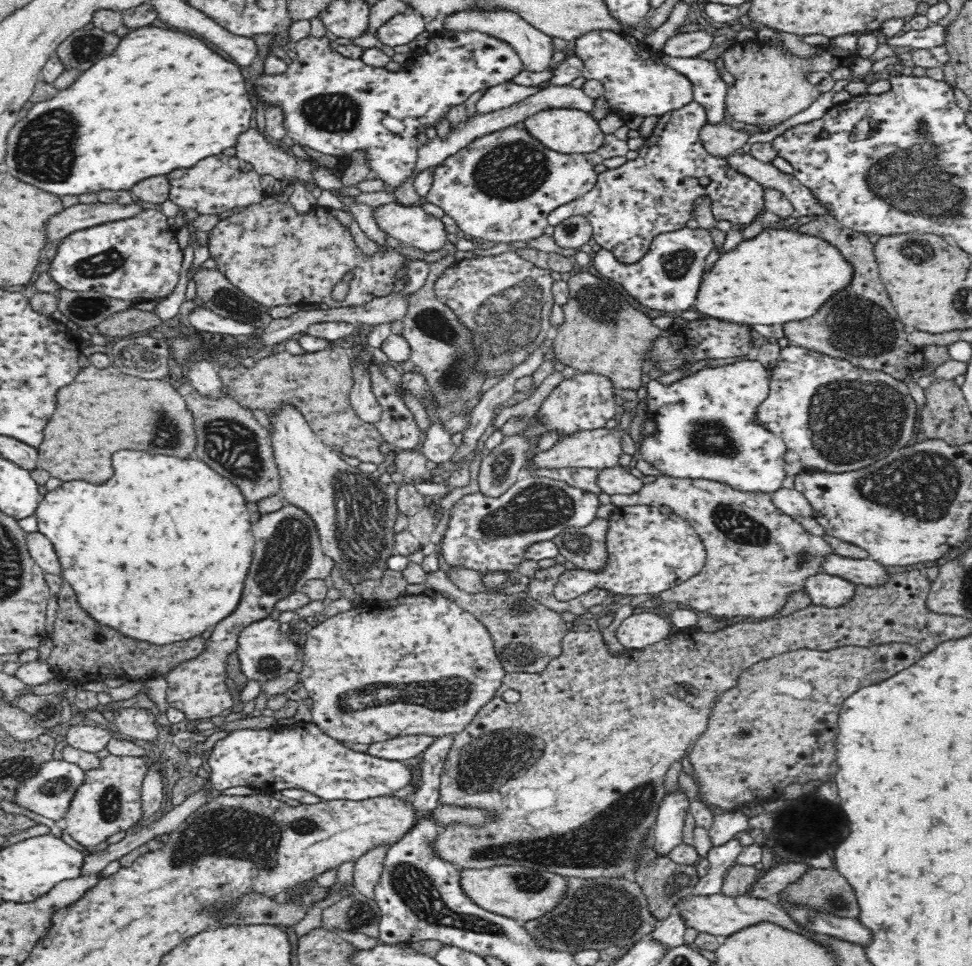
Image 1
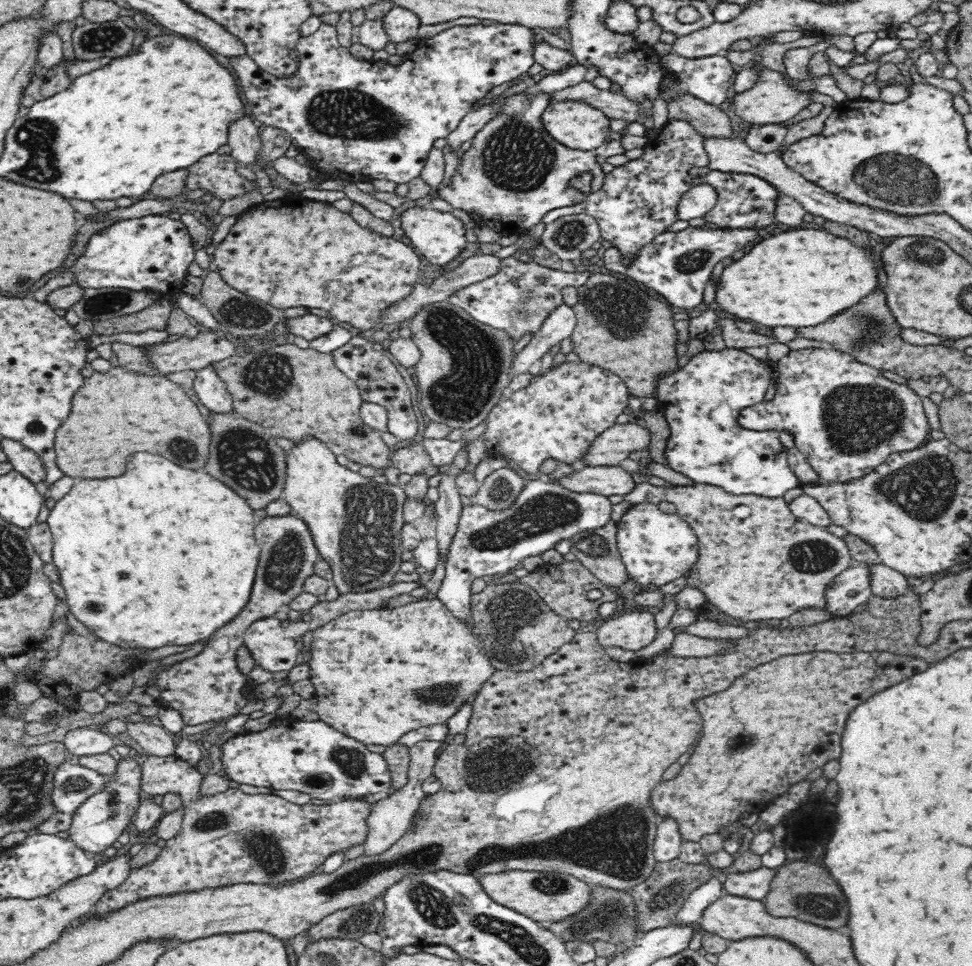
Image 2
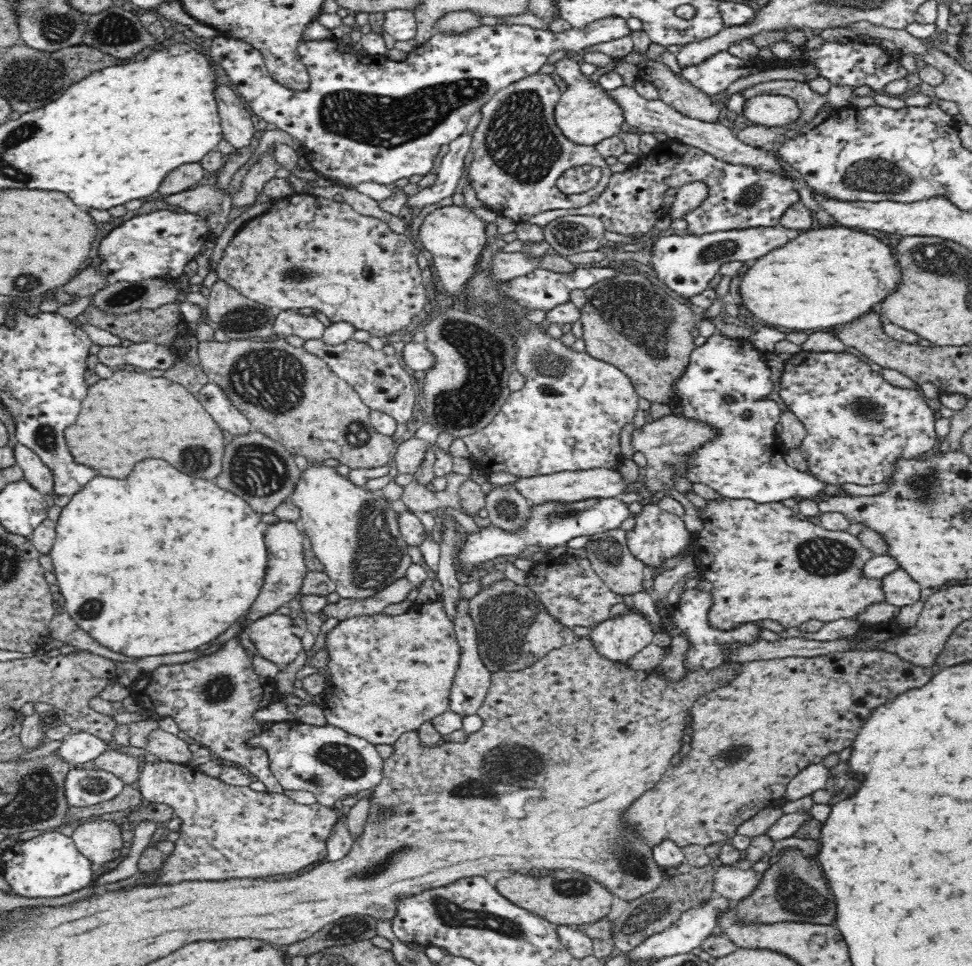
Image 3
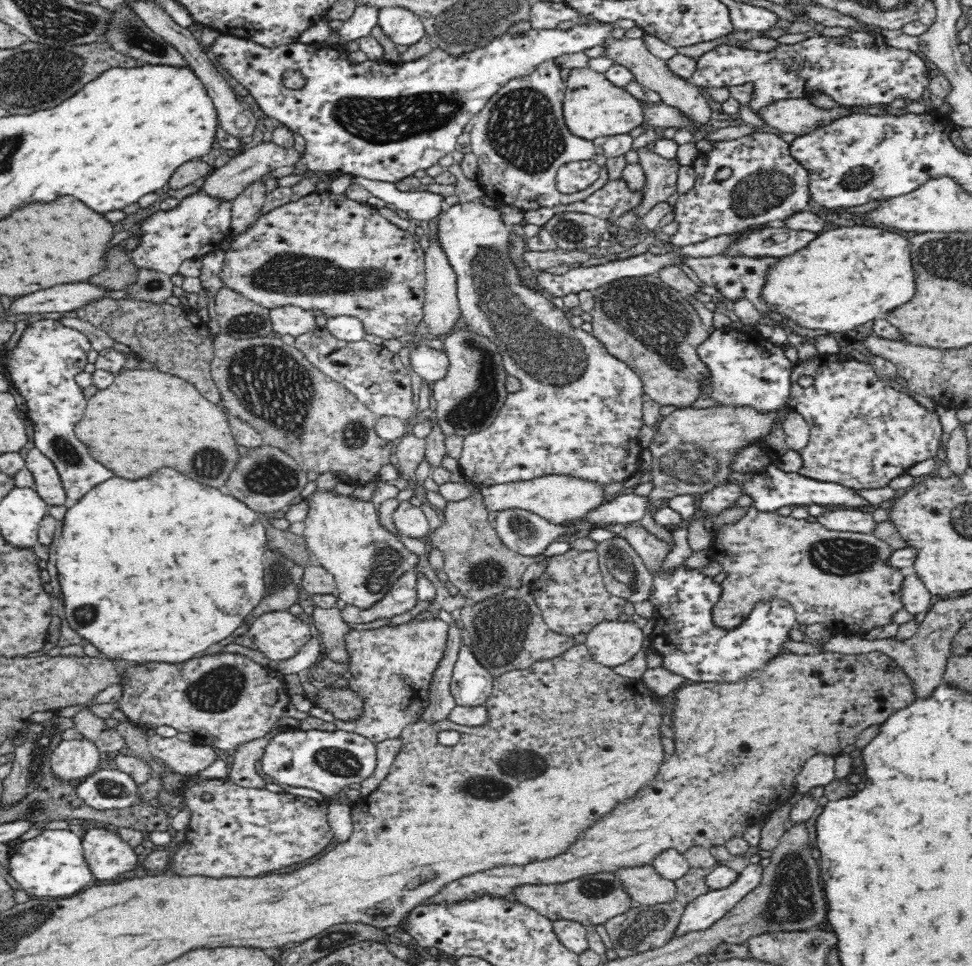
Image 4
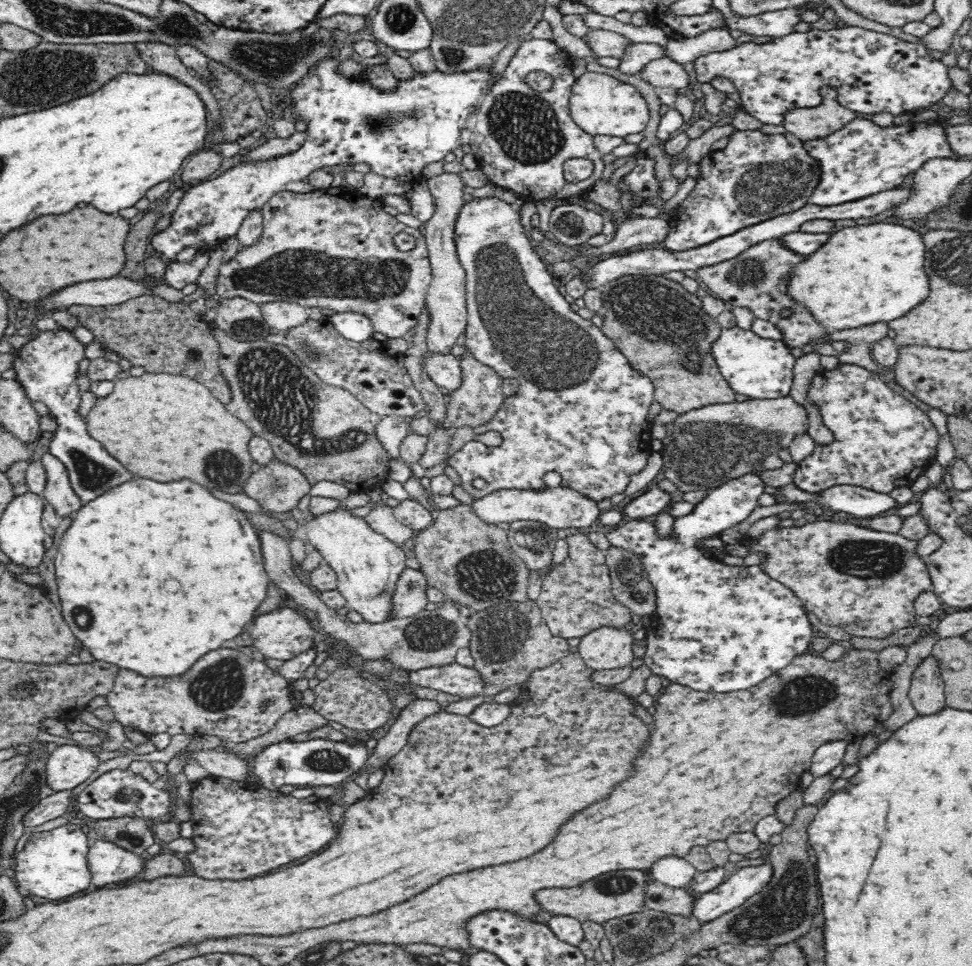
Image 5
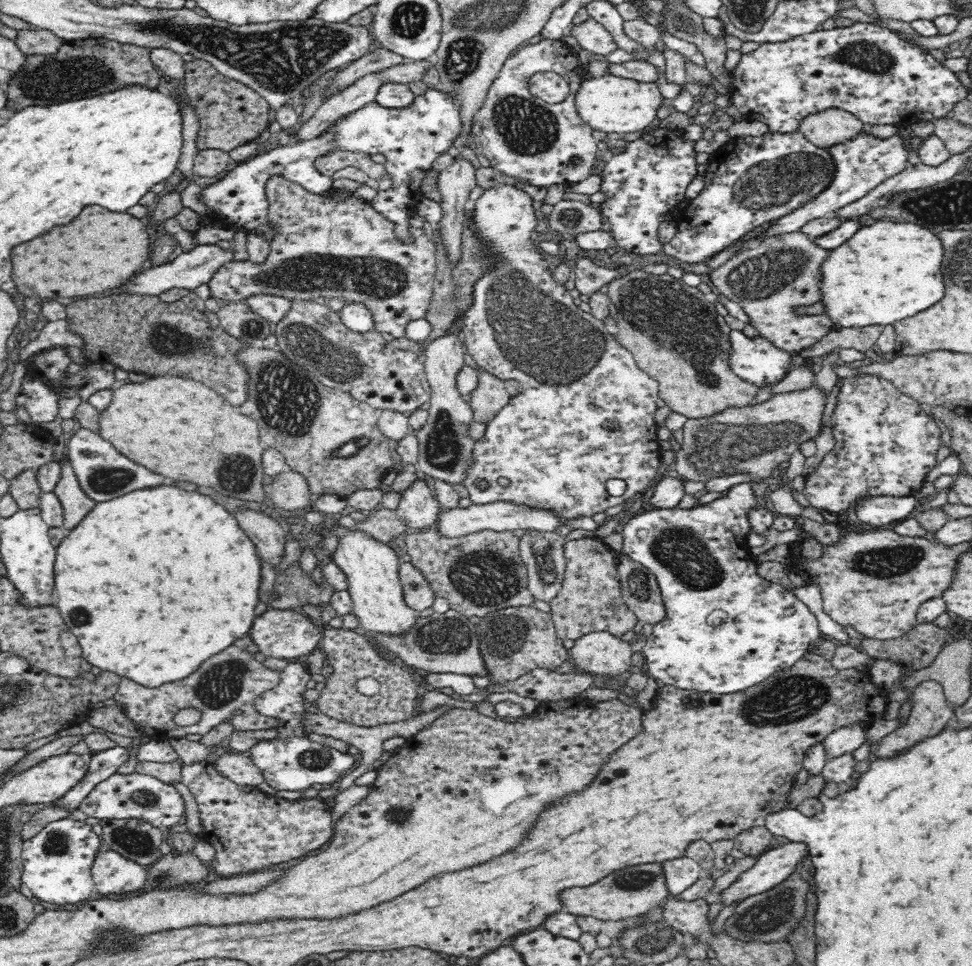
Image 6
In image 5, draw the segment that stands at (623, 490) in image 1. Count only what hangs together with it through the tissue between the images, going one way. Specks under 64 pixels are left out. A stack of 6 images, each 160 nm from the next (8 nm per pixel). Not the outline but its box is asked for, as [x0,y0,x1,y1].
[471,486,601,530]

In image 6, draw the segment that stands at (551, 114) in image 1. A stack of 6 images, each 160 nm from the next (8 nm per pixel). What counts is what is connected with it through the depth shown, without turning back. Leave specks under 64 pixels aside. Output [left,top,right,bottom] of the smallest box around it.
[576,75,664,132]

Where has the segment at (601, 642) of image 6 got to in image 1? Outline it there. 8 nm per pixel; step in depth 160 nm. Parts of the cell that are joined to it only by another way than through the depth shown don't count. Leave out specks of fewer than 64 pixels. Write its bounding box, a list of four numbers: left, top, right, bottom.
[614,609,670,650]

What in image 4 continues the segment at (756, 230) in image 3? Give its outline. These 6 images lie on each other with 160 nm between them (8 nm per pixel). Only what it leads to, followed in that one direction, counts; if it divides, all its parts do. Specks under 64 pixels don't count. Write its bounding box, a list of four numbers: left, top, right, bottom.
[725,227,818,256]

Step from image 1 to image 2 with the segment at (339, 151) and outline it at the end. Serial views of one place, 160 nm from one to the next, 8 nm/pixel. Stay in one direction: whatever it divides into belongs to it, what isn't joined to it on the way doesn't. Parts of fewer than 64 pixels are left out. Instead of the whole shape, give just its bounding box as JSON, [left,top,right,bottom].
[228,22,540,184]

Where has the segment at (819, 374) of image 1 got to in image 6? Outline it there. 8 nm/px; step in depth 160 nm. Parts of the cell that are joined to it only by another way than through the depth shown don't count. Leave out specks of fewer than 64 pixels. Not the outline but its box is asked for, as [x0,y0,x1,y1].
[802,372,943,515]

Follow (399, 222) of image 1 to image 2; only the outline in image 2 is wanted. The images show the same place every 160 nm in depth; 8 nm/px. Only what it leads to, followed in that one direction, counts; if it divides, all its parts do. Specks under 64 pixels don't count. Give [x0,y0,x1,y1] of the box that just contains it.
[400,206,468,268]

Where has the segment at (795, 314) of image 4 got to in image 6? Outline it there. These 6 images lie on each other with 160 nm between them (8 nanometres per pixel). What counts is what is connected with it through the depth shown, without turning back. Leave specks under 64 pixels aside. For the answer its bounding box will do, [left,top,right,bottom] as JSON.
[822,222,944,328]

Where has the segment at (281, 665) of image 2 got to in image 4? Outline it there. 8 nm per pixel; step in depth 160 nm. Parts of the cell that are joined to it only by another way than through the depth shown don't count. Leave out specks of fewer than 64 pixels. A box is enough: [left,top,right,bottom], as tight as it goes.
[248,610,312,661]

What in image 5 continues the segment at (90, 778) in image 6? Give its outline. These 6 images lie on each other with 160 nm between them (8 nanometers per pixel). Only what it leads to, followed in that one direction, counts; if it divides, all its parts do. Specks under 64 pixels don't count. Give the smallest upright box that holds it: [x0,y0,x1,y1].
[24,789,76,829]

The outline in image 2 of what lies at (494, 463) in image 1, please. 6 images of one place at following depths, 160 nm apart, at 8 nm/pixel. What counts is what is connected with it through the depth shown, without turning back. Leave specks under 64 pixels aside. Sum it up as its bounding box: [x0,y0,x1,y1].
[472,467,526,512]

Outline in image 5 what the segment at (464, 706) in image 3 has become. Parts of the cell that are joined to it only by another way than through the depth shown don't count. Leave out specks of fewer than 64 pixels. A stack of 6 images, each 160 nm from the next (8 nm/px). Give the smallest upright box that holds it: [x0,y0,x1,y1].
[408,663,482,699]

